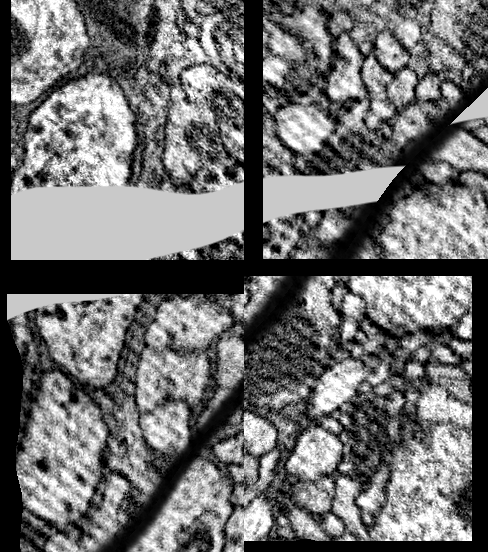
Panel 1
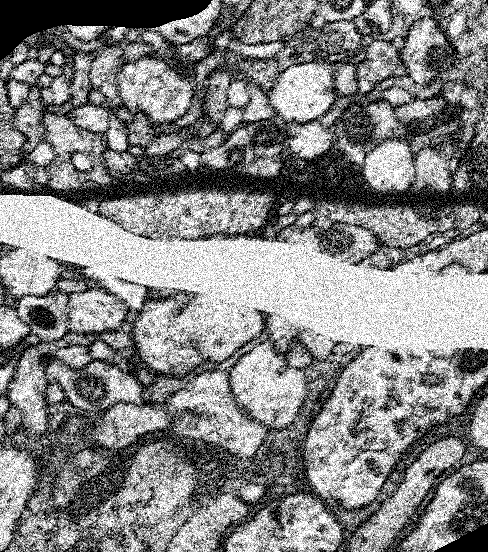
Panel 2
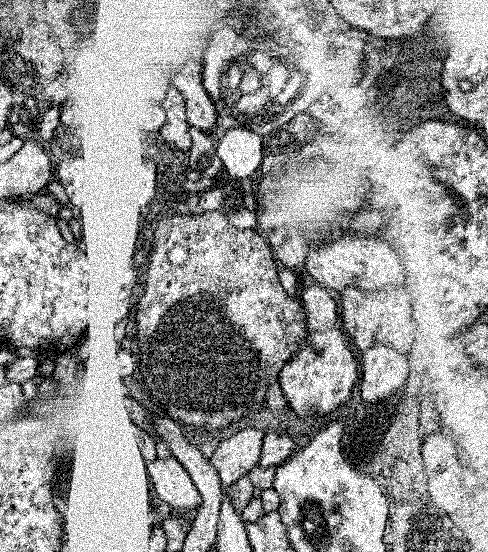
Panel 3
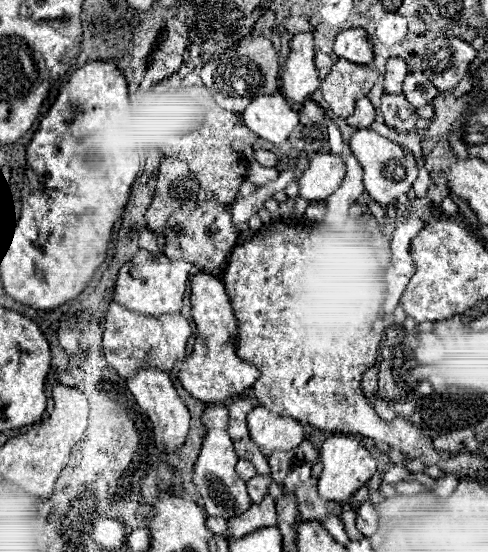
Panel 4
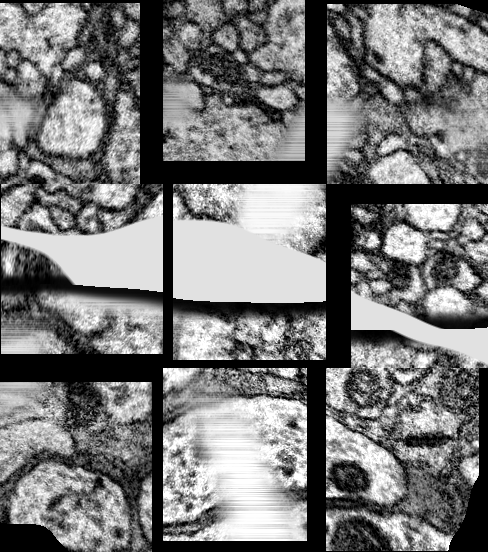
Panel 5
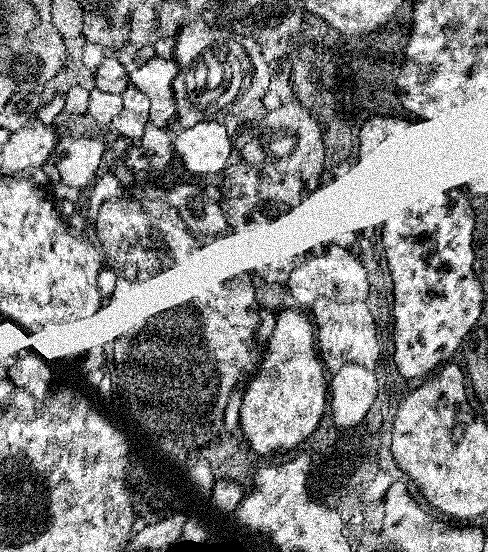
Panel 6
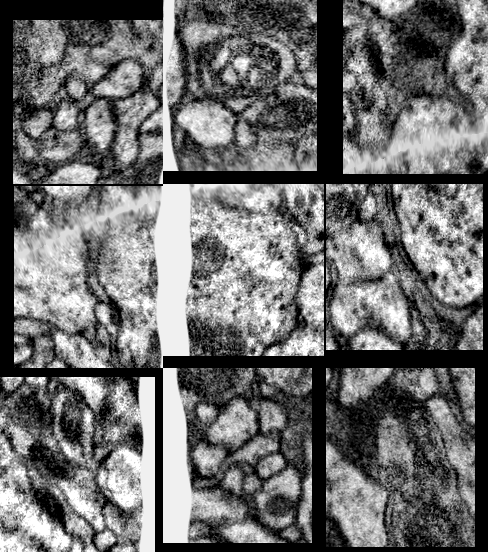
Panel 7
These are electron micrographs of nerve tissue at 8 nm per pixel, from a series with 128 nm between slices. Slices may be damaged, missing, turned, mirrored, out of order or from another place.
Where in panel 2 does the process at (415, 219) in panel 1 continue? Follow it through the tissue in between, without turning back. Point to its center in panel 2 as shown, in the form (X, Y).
(149, 86)

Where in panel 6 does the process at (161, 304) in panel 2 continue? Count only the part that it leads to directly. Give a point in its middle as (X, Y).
(288, 399)

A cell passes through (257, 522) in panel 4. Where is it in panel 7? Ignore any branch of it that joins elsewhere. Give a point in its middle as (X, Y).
(206, 505)

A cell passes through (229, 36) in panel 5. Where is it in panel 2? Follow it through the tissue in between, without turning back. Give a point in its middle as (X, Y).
(116, 138)

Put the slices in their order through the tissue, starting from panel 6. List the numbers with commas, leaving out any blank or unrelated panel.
6, 3, 1, 7, 4, 5, 2

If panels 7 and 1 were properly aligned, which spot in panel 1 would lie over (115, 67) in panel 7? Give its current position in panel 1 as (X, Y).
(394, 29)

